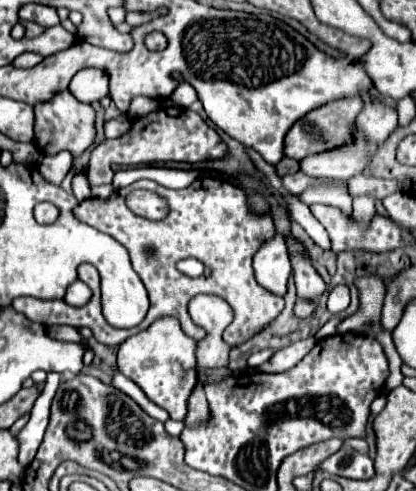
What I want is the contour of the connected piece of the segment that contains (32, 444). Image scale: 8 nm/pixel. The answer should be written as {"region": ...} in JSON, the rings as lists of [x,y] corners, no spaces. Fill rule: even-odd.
{"region":[[[47,374],[45,388],[33,404],[31,420],[17,434],[17,440],[19,440],[19,446],[21,446],[19,462],[23,466],[29,466],[29,462],[33,460],[33,456],[35,456],[35,452],[37,452],[41,440],[43,440],[43,434],[45,434],[45,428],[47,428],[47,418],[49,418],[49,406],[51,406],[51,400],[55,396],[55,390],[59,386],[59,380],[61,380],[61,374]]]}

